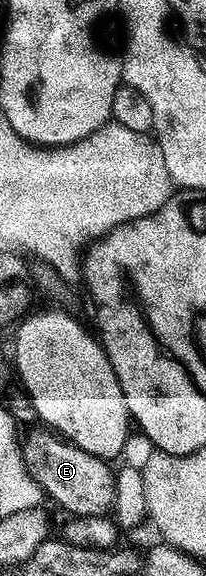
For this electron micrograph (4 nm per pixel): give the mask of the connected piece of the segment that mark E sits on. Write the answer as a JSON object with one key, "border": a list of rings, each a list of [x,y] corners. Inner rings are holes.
{"border":[[[50,430],[31,431],[26,433],[22,442],[26,465],[31,474],[43,489],[44,496],[52,499],[59,507],[64,507],[68,516],[101,515],[106,516],[115,505],[115,479],[116,472],[111,469],[112,464],[106,459],[98,459],[93,453],[85,453],[85,449],[75,446],[74,443],[52,433]]]}

